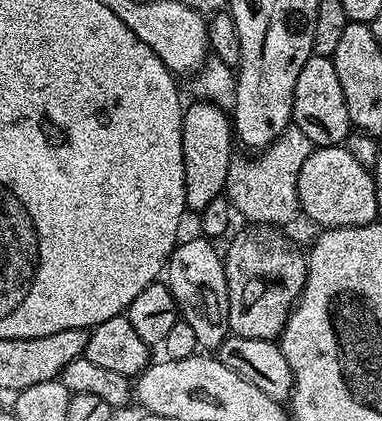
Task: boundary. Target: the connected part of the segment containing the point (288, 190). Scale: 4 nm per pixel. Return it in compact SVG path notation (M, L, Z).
M293 125L283 131L282 137L270 144L263 154L249 157L251 159L232 158L229 175L224 191L226 200L232 210L243 215L249 223L255 225L278 225L286 227L300 218L300 203L297 197L297 178L301 166L309 153L315 148L305 133Z

